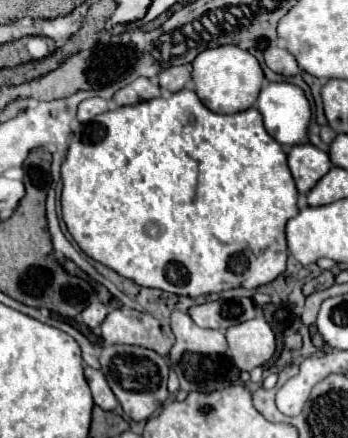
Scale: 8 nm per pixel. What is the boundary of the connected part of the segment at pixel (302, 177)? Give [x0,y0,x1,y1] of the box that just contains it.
[288,144,332,194]

